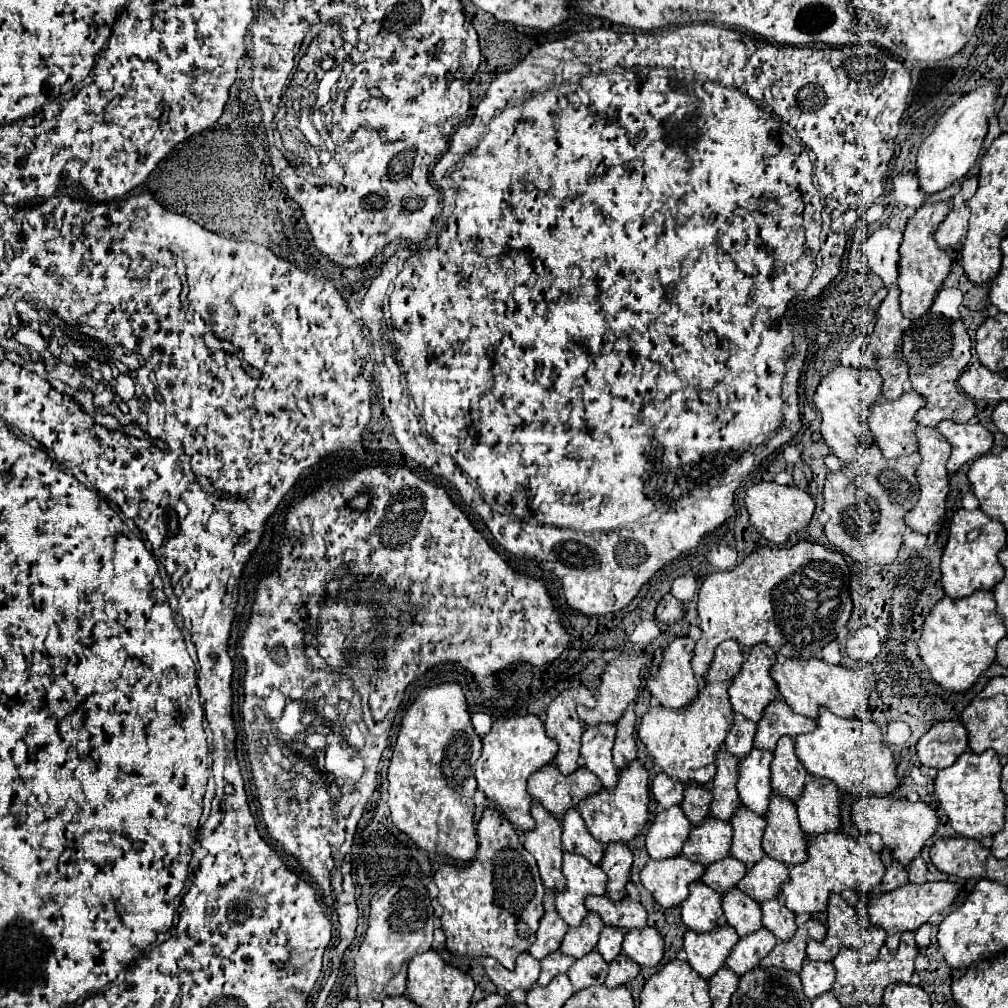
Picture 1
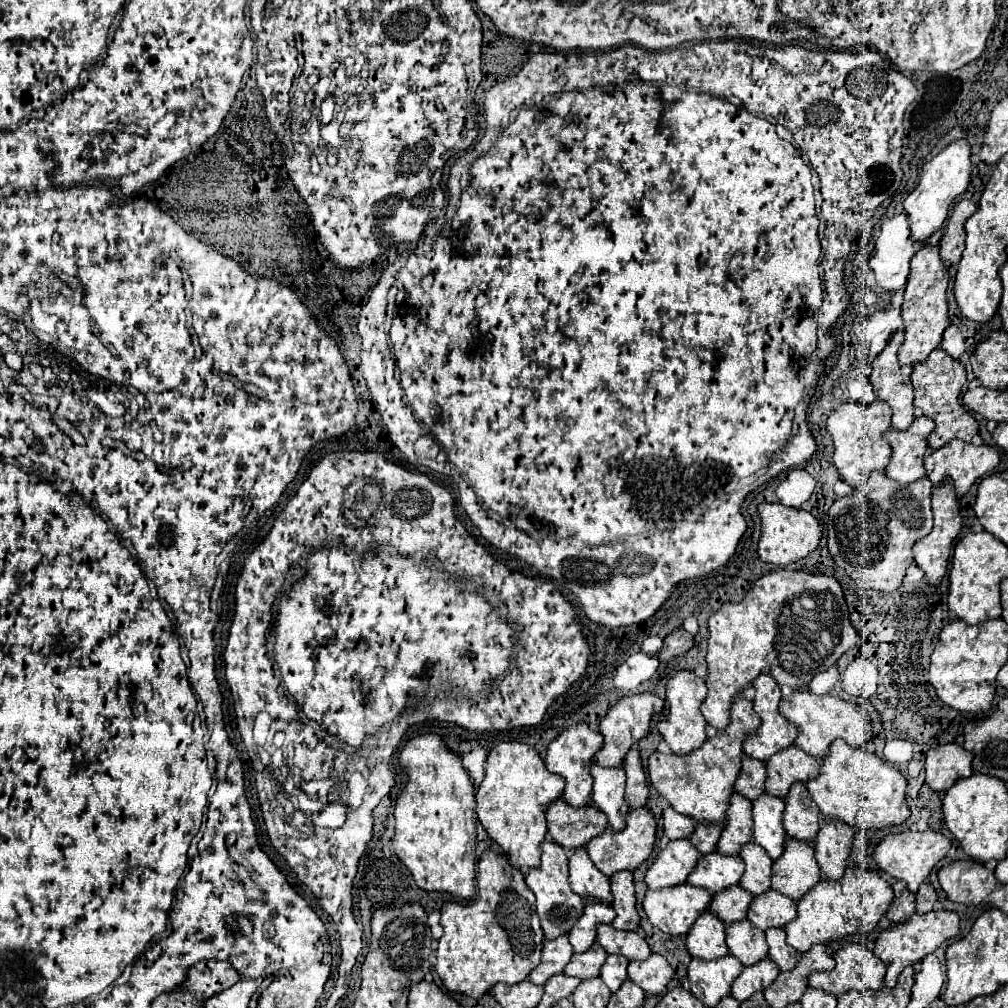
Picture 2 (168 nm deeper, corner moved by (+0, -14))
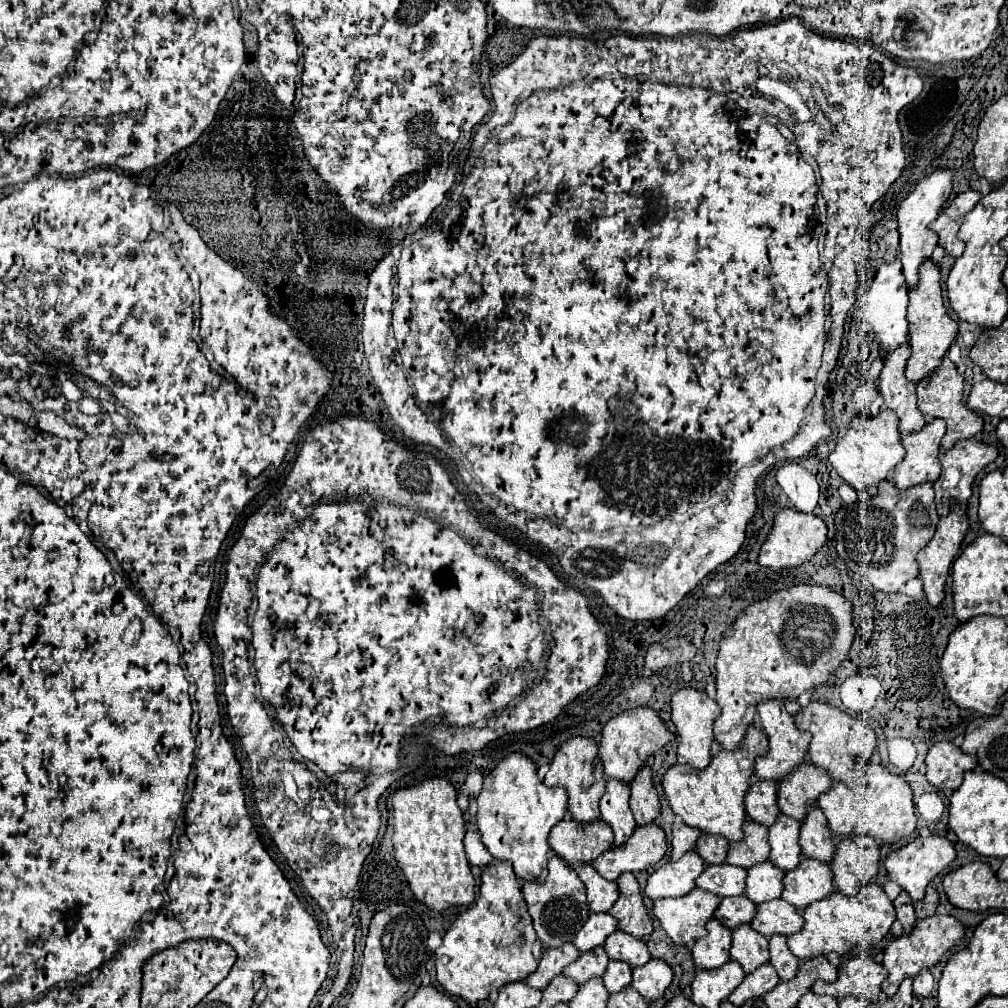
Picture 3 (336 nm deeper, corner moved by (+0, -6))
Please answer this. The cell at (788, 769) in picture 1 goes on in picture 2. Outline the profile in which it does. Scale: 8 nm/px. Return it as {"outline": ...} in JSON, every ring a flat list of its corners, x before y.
{"outline":[[793,783,785,797,783,825,789,837,803,841,813,841,819,831,819,809,811,801,807,787,801,783]]}

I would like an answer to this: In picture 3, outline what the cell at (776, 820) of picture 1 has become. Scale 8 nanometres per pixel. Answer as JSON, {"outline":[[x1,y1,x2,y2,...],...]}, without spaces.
{"outline":[[803,857,797,871,785,873,783,901,791,903,797,911,805,911,811,903,829,897,835,891,833,871,827,863,817,863,815,859]]}

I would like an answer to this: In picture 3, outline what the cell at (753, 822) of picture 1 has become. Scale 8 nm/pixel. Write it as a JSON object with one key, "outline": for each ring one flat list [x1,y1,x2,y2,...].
{"outline":[[765,861,757,867,751,867,747,871,747,889,745,895,755,903,767,903,777,897,781,897,783,891,783,871,777,871,771,861]]}

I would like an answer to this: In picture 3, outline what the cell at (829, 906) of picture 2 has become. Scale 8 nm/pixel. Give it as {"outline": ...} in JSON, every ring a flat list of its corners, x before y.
{"outline":[[867,883,865,887,861,887,861,893,857,897,833,893,829,895,829,899,813,903,813,907,803,911,803,919,803,929,797,935,791,935,787,939,787,945,797,959,807,961,819,955,827,957,829,953,837,953,843,957,855,947,875,947,889,935,889,929,895,921,895,909,893,903,887,899,883,887]]}

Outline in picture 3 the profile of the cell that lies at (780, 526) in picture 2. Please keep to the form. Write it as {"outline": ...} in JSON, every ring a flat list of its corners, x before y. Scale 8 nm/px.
{"outline":[[783,509,781,513,777,513,773,529,759,551,759,565,769,567,773,571,799,567,805,561,811,561,825,541,827,541,827,525,817,515,799,513,795,509]]}

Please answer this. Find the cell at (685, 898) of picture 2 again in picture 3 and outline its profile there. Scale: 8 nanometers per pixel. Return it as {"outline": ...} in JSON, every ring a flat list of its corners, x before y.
{"outline":[[701,889,691,891,685,899,659,899,653,913,675,945,691,945,707,935,705,923,713,919,721,899]]}

